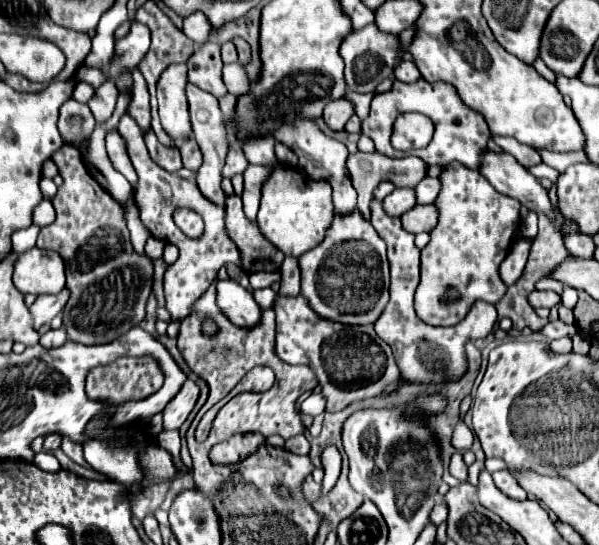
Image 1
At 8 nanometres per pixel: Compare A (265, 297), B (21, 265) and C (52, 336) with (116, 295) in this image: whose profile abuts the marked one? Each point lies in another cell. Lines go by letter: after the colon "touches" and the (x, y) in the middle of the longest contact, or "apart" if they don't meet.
A: apart
B: touches (60, 257)
C: touches (65, 332)

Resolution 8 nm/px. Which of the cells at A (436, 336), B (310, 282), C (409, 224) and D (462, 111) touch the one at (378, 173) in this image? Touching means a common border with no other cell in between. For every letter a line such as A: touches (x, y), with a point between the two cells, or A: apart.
A: touches (370, 209)
B: touches (361, 215)
C: apart
D: touches (402, 157)

